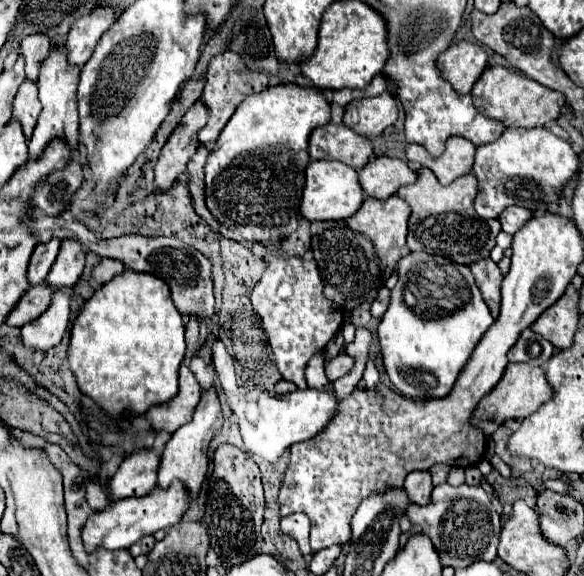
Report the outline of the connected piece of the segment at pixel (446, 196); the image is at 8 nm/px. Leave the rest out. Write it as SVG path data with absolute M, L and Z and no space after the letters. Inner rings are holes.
M421 168L417 172L417 182L409 186L401 186L397 196L401 196L413 210L409 220L409 236L407 246L413 252L433 252L445 256L457 264L473 264L481 258L487 258L491 248L495 246L495 238L501 232L499 220L481 218L475 208L475 196L479 192L479 182L473 174L457 178L449 186L441 186L437 176L429 168Z

